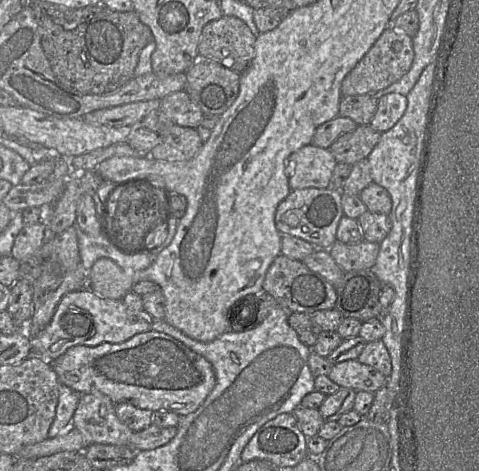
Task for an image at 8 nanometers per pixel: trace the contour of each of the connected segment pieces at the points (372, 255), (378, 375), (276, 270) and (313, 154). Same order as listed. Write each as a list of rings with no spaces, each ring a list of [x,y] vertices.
[[[338,240],[328,250],[334,261],[344,272],[372,269],[376,263],[380,244],[362,240],[345,244]]]
[[[351,359],[332,365],[327,375],[341,388],[354,391],[375,393],[386,385],[386,379],[381,372],[357,359]]]
[[[277,256],[267,270],[263,290],[271,295],[289,313],[311,314],[320,310],[335,309],[337,293],[332,284],[311,271],[302,261]]]
[[[306,145],[287,162],[290,190],[329,188],[337,162],[329,149]]]

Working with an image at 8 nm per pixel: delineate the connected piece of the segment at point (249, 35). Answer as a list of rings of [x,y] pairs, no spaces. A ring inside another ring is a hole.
[[[222,16],[203,27],[198,43],[199,59],[216,61],[242,73],[255,56],[255,41],[255,35],[242,20]]]

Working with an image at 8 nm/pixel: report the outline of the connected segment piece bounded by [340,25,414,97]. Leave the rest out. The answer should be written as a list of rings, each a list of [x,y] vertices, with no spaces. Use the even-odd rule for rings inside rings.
[[[388,26],[369,51],[346,75],[341,84],[341,95],[355,96],[376,93],[397,82],[410,69],[414,58],[412,37]]]

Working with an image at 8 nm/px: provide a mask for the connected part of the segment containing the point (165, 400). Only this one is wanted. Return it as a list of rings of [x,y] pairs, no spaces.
[[[154,330],[118,344],[77,345],[50,364],[60,383],[80,395],[103,394],[117,404],[125,402],[152,412],[170,411],[181,417],[196,411],[216,383],[208,360],[170,335]]]

